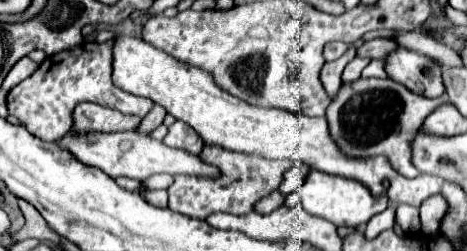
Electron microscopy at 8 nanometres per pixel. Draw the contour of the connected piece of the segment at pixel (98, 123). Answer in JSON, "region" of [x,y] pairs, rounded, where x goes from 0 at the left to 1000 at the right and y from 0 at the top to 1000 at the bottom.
{"region":[[[176,406],[154,446],[154,510],[158,534],[188,526],[253,526],[253,518],[287,518],[300,486],[296,462],[266,462],[253,438],[210,422],[197,406]]]}

